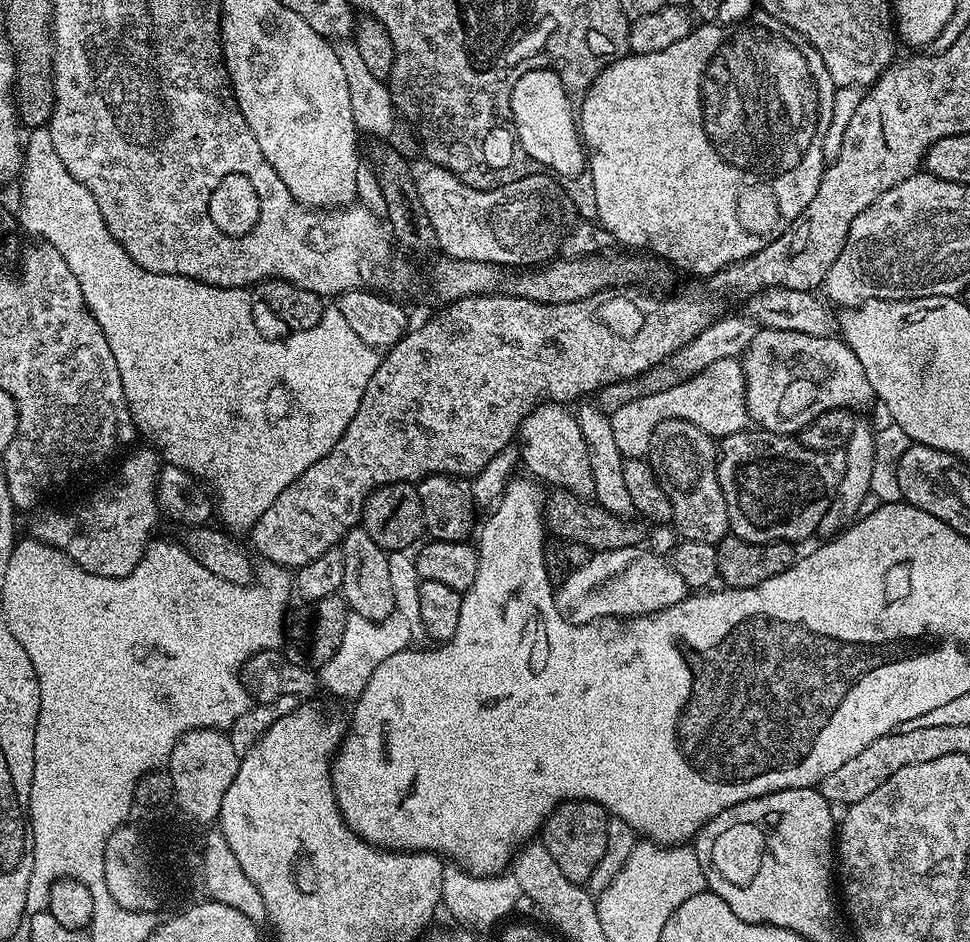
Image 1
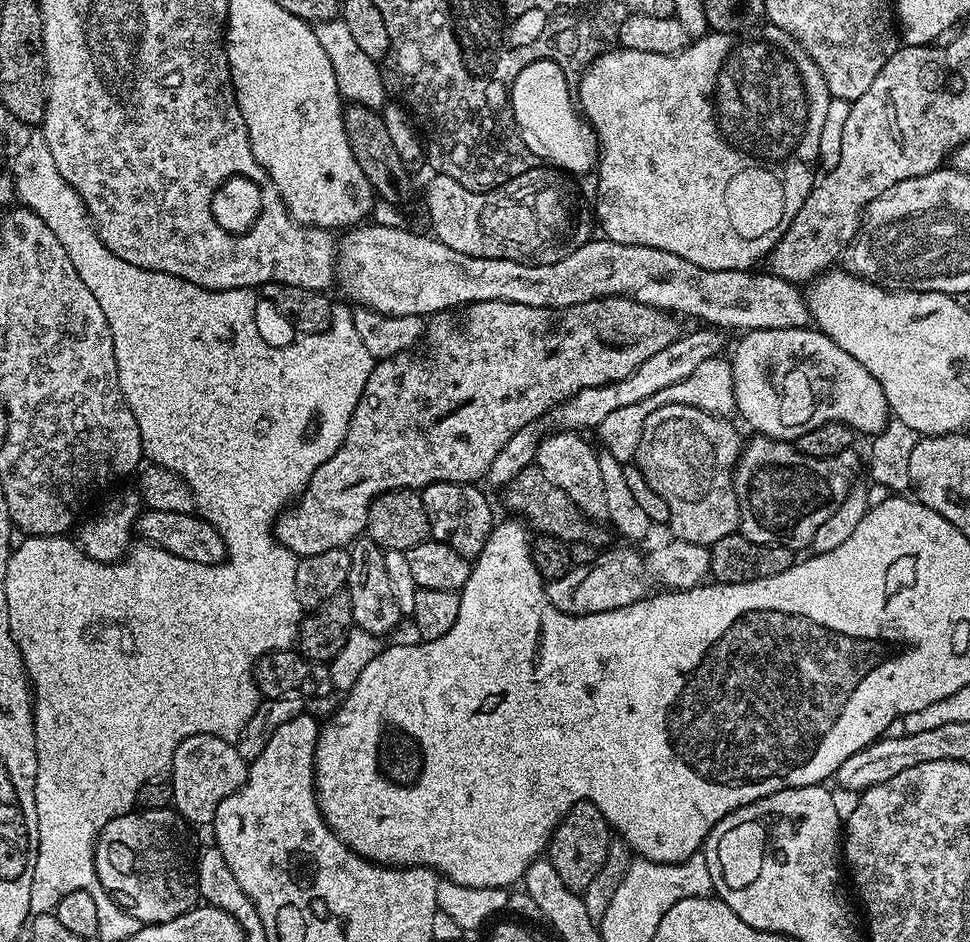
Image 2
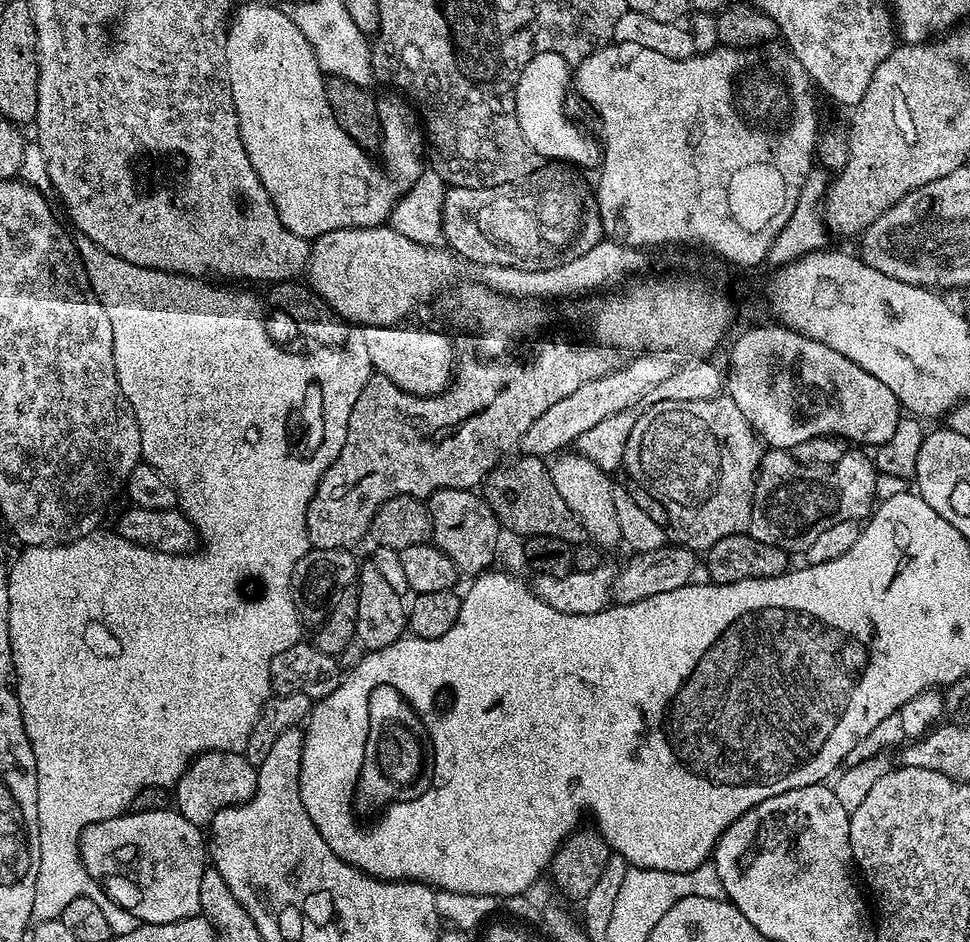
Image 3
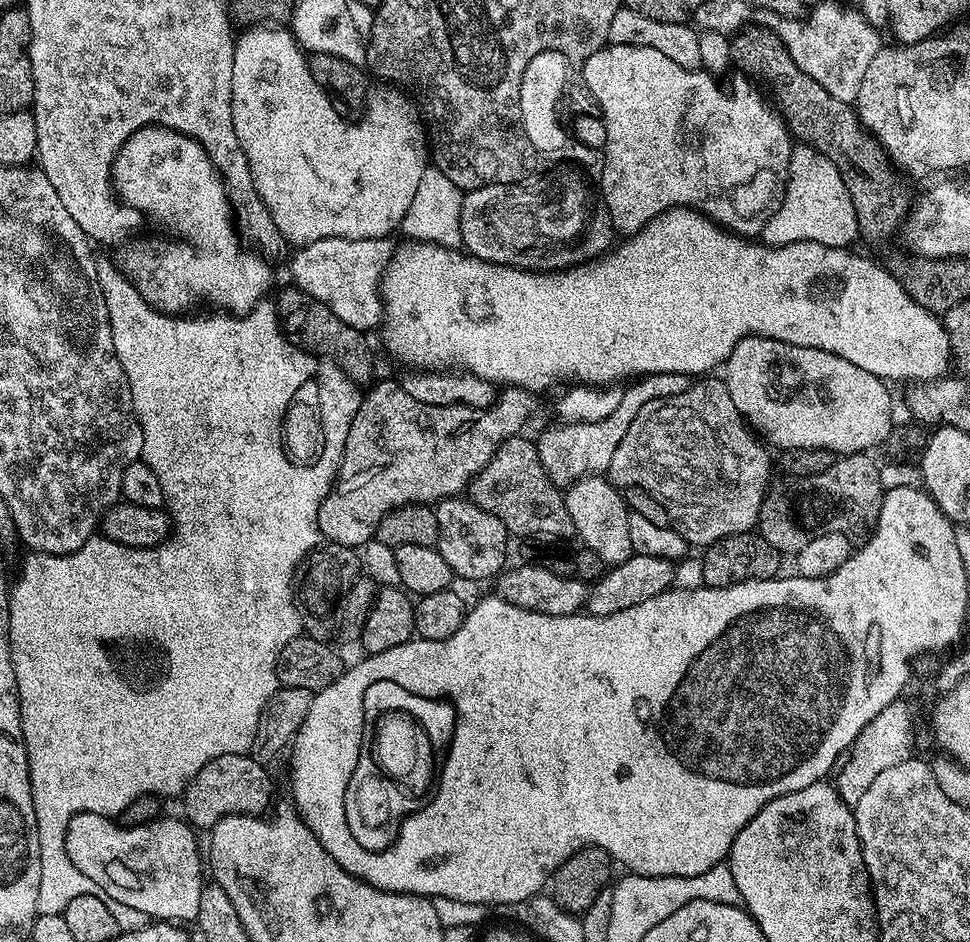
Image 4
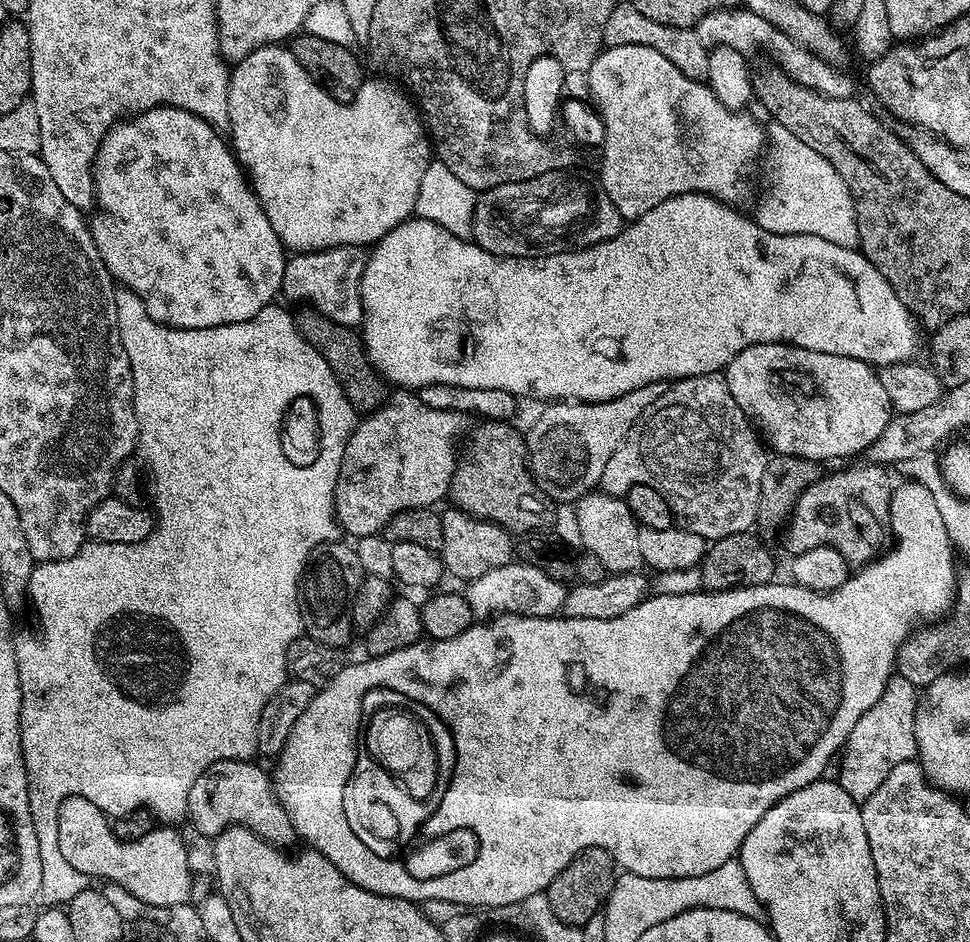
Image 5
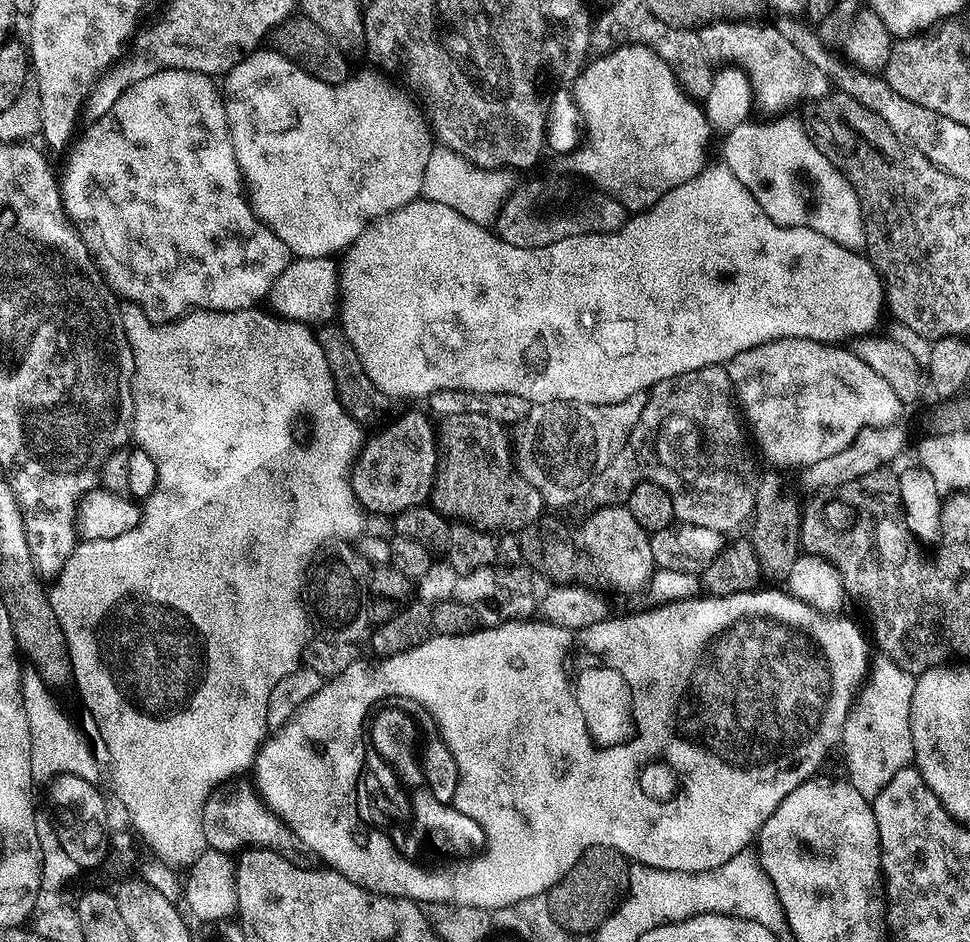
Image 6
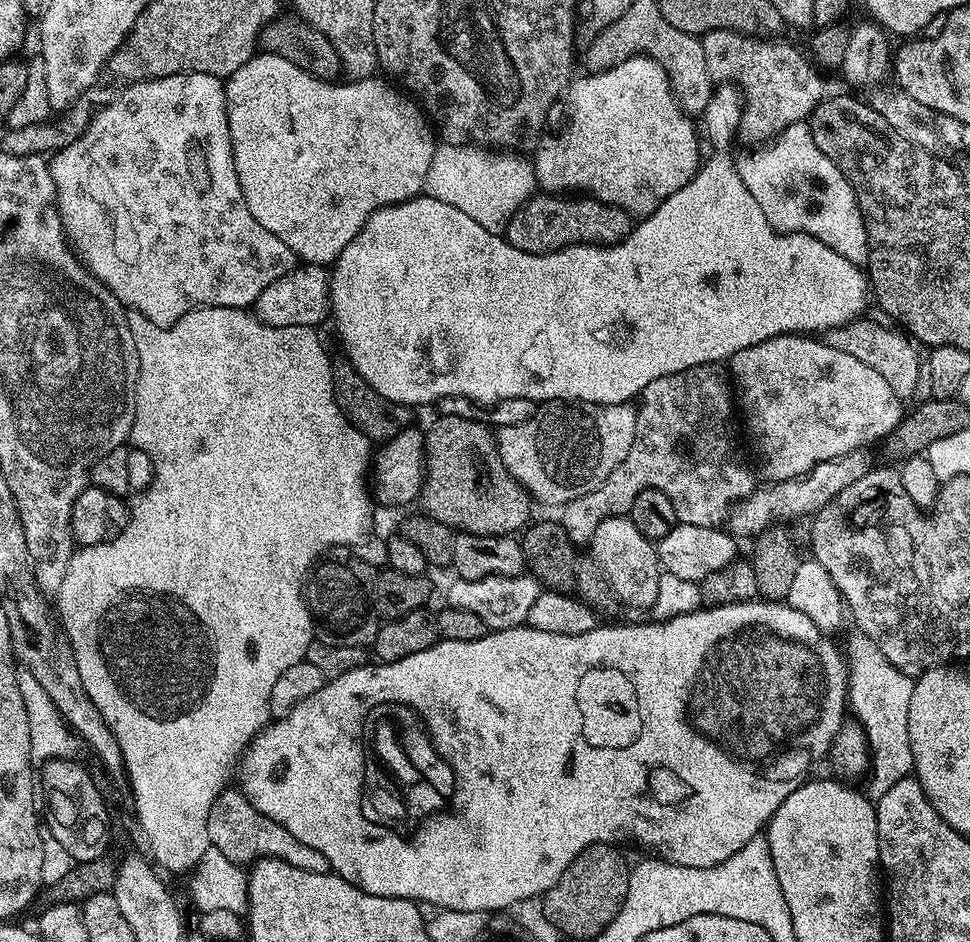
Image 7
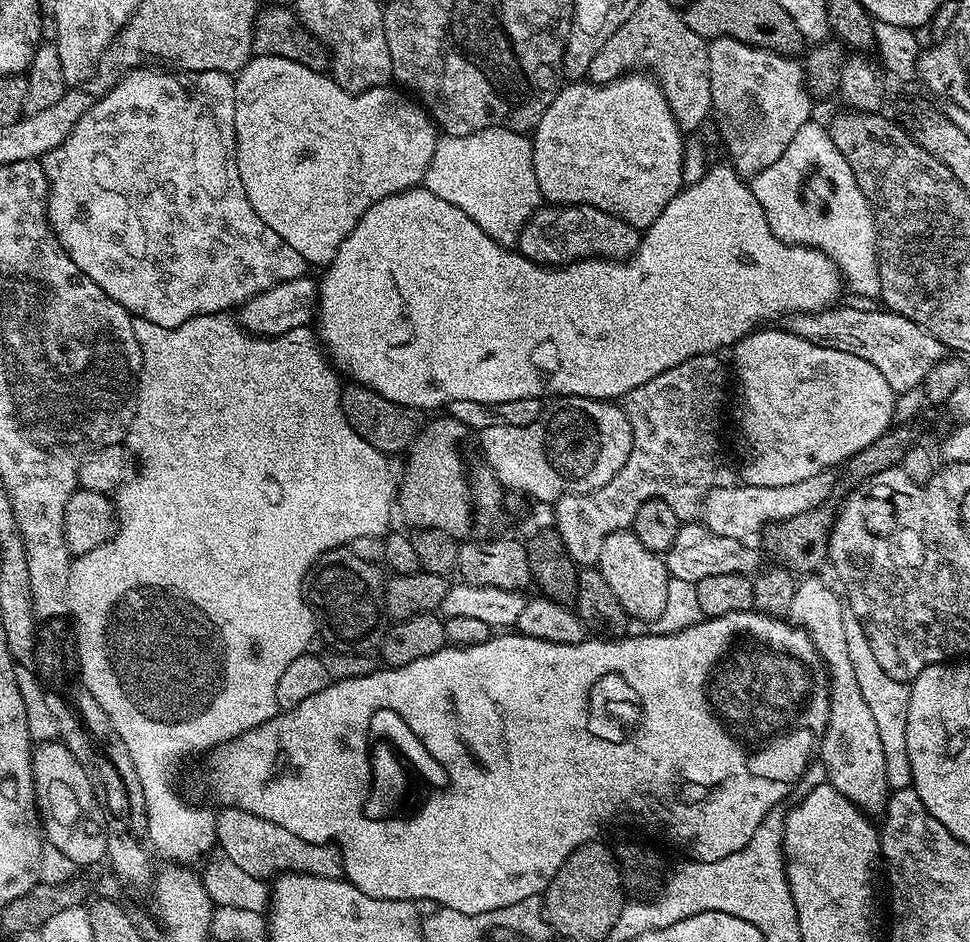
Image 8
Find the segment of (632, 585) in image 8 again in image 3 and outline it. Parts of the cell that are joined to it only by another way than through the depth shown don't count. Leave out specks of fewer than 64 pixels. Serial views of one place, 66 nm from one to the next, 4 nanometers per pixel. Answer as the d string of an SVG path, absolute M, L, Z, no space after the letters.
M560 454L551 461L550 471L552 473L552 481L554 486L558 486L558 494L562 494L562 502L566 502L566 506L570 506L570 510L576 512L576 516L582 522L585 537L591 543L599 546L601 549L607 550L621 543L617 511L614 508L615 487L612 482L613 477L609 473L604 472L594 462L590 462L590 458L573 454L573 456L564 456L568 454Z

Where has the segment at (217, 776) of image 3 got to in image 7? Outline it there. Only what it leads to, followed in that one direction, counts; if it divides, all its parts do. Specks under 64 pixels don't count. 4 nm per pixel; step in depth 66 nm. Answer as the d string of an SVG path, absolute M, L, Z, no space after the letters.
M232 786L225 787L220 797L210 806L208 837L212 846L218 847L227 858L230 858L230 861L241 866L251 865L257 858L267 858L269 860L285 860L290 866L298 866L298 870L310 870L314 874L329 871L326 854L298 842L298 838L294 838L294 834L290 834L290 830L286 830L282 824L258 814L258 810L254 810L254 806L250 806L250 802L244 797L243 791L236 789L235 792Z

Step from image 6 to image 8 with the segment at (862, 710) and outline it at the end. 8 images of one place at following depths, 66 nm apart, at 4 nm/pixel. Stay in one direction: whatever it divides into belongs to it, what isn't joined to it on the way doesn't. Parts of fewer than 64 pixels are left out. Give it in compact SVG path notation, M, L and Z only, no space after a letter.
M849 608L843 612L842 626L845 627L847 654L850 655L850 663L853 665L854 674L857 675L858 688L870 709L870 714L874 717L874 724L881 739L889 789L896 791L909 788L912 783L912 771L906 745L906 713L909 710L910 686L905 681L890 678L878 665L861 623Z

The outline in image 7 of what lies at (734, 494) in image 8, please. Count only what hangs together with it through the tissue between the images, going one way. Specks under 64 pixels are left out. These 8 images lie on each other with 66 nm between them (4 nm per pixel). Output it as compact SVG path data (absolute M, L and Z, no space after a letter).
M856 448L853 452L847 452L838 458L818 462L818 466L811 468L804 476L795 476L793 480L768 482L763 485L765 488L757 487L748 497L731 509L726 520L727 527L737 537L755 538L770 527L779 525L781 522L788 522L784 520L800 520L803 516L805 518L815 516L834 497L842 494L842 490L846 490L846 486L858 482L858 478L862 478L869 472L874 461L866 453L864 448Z

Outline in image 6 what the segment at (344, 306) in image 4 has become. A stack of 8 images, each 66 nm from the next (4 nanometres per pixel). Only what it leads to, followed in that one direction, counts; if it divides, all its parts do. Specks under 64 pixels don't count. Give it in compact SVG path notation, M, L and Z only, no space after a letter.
M296 258L278 274L278 282L268 291L266 304L281 320L296 320L299 324L320 326L337 319L340 303L340 273L335 259Z

